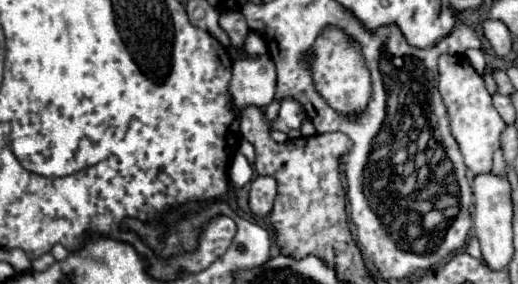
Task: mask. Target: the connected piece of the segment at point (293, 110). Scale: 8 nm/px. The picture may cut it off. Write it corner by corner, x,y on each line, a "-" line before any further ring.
283,98
281,112
279,112
277,120
271,124
271,128
281,130
281,132
289,132
293,128
301,128
303,122
305,122
303,106
295,98

